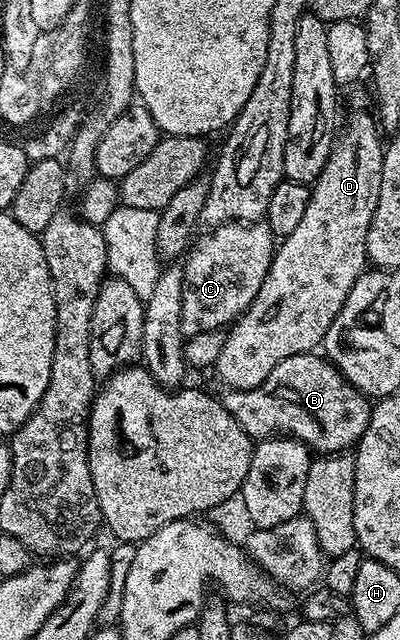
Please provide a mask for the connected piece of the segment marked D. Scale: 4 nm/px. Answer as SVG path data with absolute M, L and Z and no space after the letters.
M355 113L348 119L347 130L338 134L321 175L311 185L309 208L301 223L293 230L293 235L278 242L261 291L257 291L251 306L230 326L225 347L221 347L221 355L217 355L213 372L224 381L227 389L257 387L269 379L277 363L285 363L285 359L293 355L310 353L322 346L323 336L329 331L333 319L337 319L337 311L341 311L349 291L353 291L353 283L357 283L369 265L367 236L369 223L373 223L373 211L377 211L377 191L381 191L384 148L384 138L372 114L370 117L367 113Z

